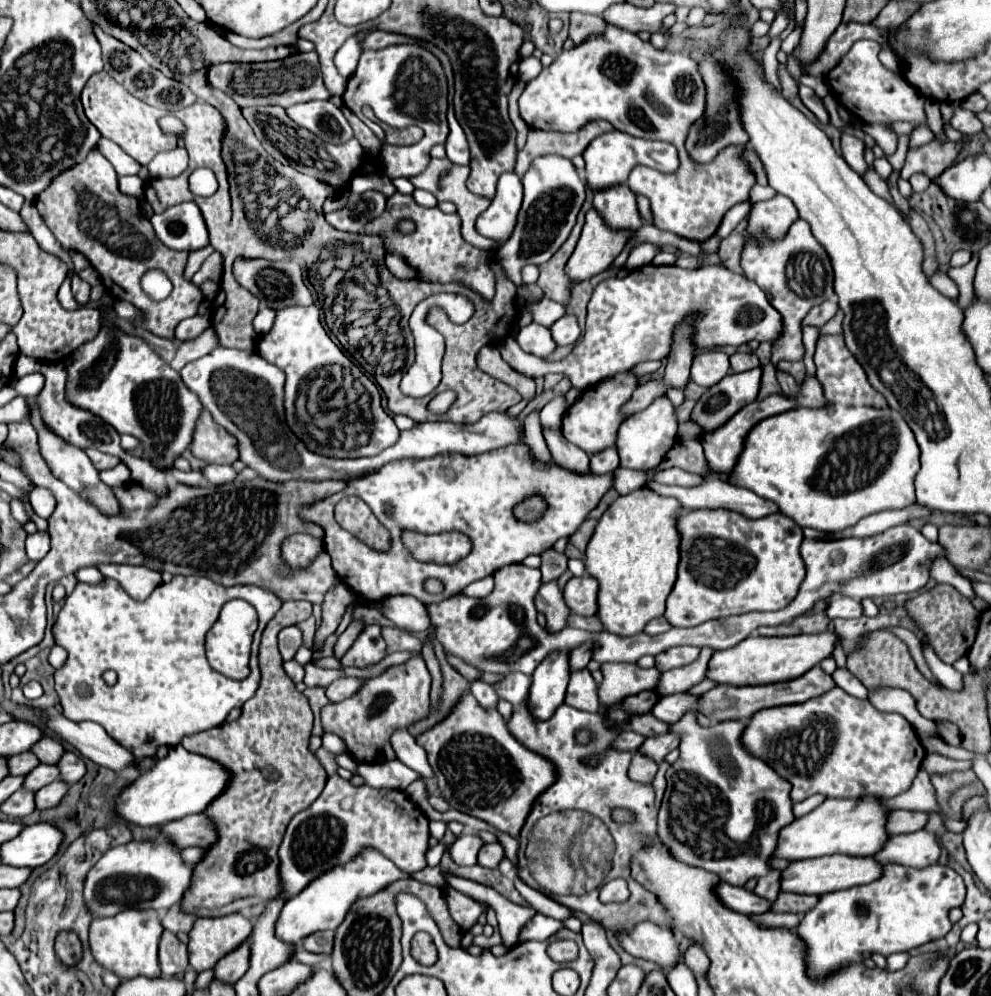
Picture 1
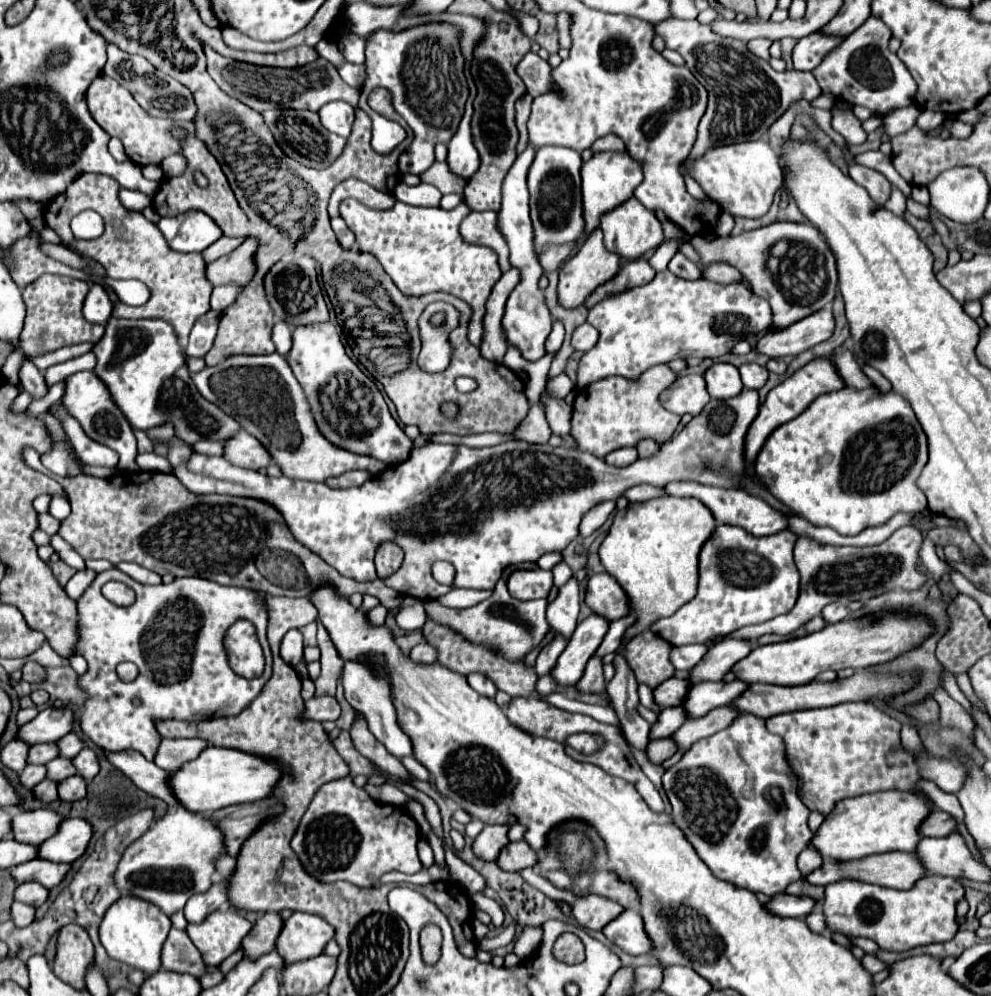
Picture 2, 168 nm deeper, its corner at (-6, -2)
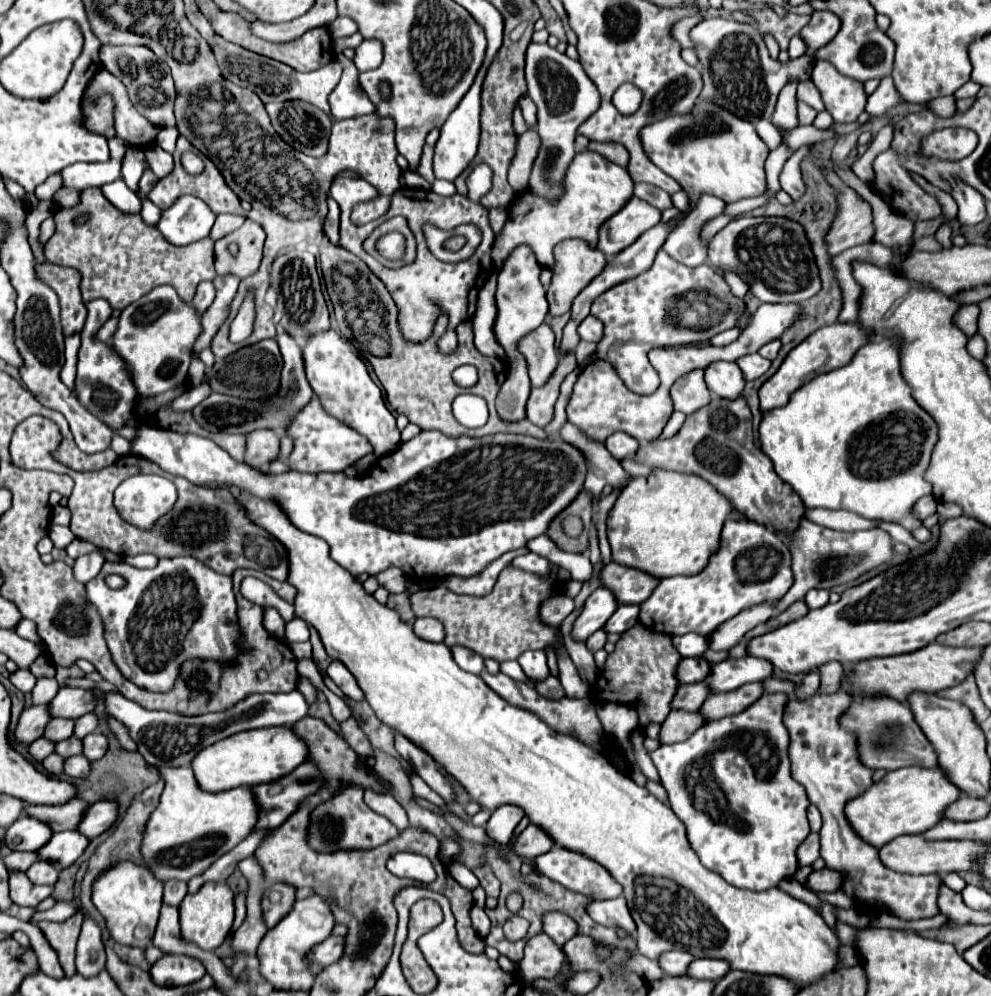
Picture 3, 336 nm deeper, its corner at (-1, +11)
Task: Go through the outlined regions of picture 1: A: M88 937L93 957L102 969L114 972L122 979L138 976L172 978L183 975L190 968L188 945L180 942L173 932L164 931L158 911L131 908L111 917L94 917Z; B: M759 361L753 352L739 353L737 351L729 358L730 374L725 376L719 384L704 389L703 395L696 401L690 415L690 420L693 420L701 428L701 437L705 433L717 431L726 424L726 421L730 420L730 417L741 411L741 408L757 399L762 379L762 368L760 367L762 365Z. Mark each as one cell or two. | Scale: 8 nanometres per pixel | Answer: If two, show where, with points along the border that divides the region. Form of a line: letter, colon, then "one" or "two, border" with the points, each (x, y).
A: two, border (164, 931), (157, 947), (158, 966), (162, 976)
B: two, border (759, 367), (744, 371), (730, 373)

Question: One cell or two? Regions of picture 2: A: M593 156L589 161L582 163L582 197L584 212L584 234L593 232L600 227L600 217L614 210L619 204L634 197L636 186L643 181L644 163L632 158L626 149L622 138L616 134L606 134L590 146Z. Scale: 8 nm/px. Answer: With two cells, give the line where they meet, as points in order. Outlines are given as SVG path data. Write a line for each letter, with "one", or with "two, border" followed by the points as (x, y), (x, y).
A: two, border (625, 149), (604, 150), (594, 153)

